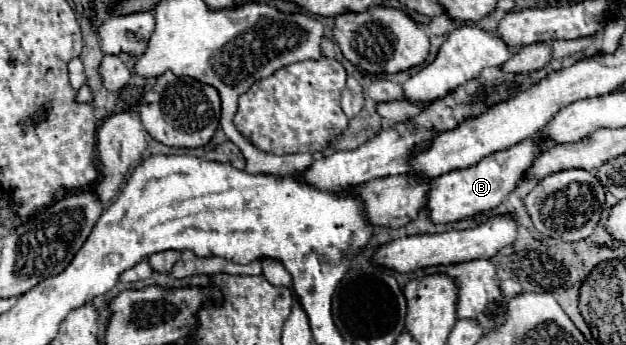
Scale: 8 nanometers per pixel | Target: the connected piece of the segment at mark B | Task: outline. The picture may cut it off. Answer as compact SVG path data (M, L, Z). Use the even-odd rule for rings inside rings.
M538 134L532 140L522 140L502 152L494 152L474 166L452 170L430 182L430 200L426 200L426 212L434 224L452 224L472 218L484 210L496 208L522 180L526 168L540 154Z

